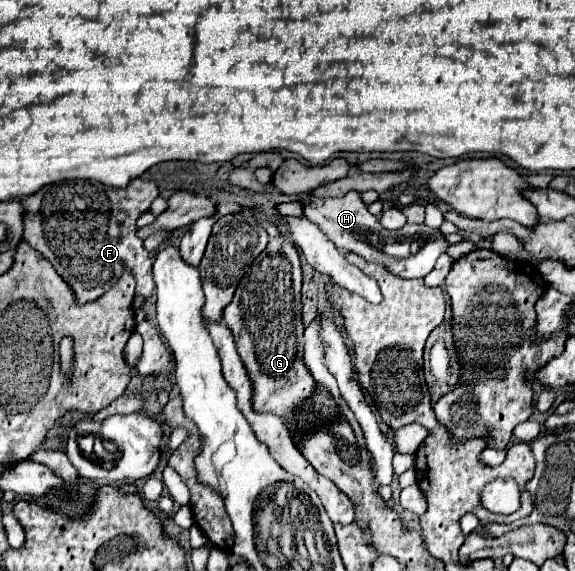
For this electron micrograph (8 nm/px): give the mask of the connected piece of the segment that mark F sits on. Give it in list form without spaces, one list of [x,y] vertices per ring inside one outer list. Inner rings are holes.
[[[85,179],[53,183],[21,199],[27,209],[23,237],[73,287],[77,303],[101,297],[125,269],[135,273],[137,295],[149,297],[153,291],[153,259],[137,237],[135,223],[139,215],[149,211],[155,197],[159,197],[159,187],[143,179],[133,179],[125,189],[111,189]]]

